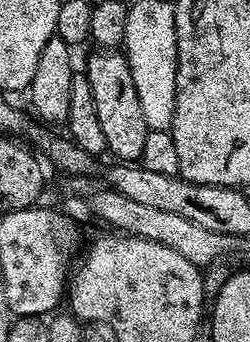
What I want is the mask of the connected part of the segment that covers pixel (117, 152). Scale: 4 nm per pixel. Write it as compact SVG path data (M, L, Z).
M95 51L85 66L87 82L93 95L97 120L105 137L106 152L123 163L135 163L145 151L148 135L145 114L137 100L137 87L133 87L133 75L129 71L126 56L119 51Z

